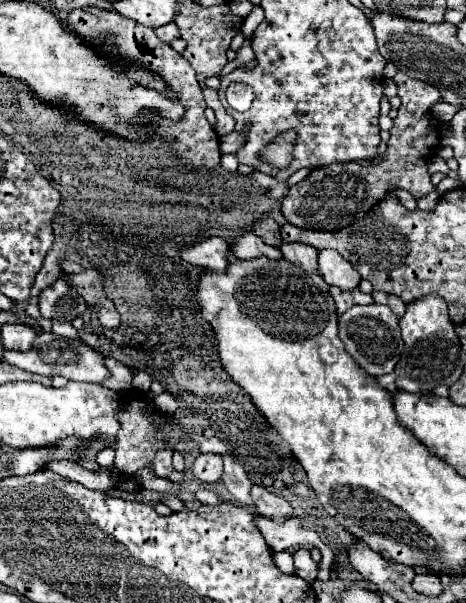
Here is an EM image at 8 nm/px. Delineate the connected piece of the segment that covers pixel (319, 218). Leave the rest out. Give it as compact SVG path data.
M398 72L392 80L398 86L402 106L398 108L398 116L394 118L394 126L390 128L390 140L384 160L372 166L344 162L312 170L310 176L294 184L288 196L282 200L282 214L290 224L306 230L334 232L364 216L392 188L404 188L414 198L420 198L434 190L430 174L426 170L426 162L432 156L432 148L440 146L440 134L435 130L438 121L432 118L432 106L440 102L440 92L436 86L410 78L404 72Z

